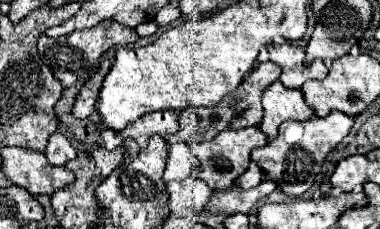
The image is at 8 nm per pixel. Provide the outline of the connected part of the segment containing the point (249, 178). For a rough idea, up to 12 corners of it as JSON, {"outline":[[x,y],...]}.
{"outline":[[255,162],[235,180],[231,188],[253,188],[263,180],[261,168]]}

